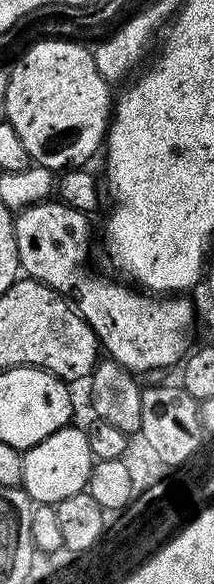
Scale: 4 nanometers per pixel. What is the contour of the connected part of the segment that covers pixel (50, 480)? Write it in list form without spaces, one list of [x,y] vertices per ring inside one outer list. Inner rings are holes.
[[[68,427],[53,431],[41,443],[23,453],[23,479],[21,488],[31,496],[32,502],[48,507],[59,504],[61,499],[69,499],[69,495],[84,492],[91,474],[93,458],[91,455],[91,439],[86,432]]]

